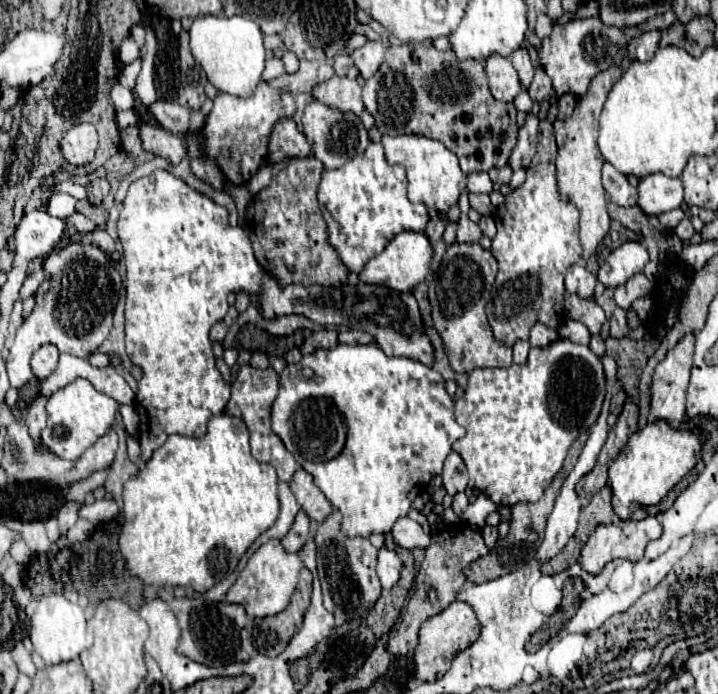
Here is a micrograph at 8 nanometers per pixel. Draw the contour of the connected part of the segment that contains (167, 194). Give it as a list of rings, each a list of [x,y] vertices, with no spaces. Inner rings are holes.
[[[155,170],[129,186],[119,214],[119,242],[127,266],[125,346],[131,362],[143,372],[135,396],[135,410],[141,418],[141,460],[149,462],[167,436],[181,434],[201,438],[207,434],[209,418],[225,410],[231,398],[231,388],[215,366],[209,330],[215,322],[225,318],[229,292],[259,292],[263,268],[253,256],[249,236],[241,228],[231,228],[229,212],[167,170]]]

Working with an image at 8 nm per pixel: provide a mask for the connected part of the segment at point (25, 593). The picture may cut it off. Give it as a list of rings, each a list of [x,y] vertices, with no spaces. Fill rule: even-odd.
[[[17,586],[14,589],[13,599],[16,605],[21,609],[24,610],[25,607],[28,605],[31,599],[31,592],[27,586]]]

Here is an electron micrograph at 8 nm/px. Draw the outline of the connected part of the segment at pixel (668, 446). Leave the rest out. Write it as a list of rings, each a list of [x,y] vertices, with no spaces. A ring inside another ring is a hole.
[[[663,420],[647,424],[643,430],[637,430],[627,446],[619,452],[619,456],[609,466],[609,486],[613,490],[613,510],[619,520],[627,520],[631,512],[639,506],[659,504],[663,496],[687,474],[695,468],[697,456],[701,452],[699,438],[691,432],[671,430]]]

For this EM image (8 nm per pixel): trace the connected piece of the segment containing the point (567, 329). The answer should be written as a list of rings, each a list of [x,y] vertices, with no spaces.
[[[567,318],[557,330],[559,330],[561,338],[569,338],[569,340],[573,340],[577,344],[583,344],[583,346],[587,346],[589,340],[591,340],[589,330],[581,322],[577,322],[577,320],[569,320]]]

